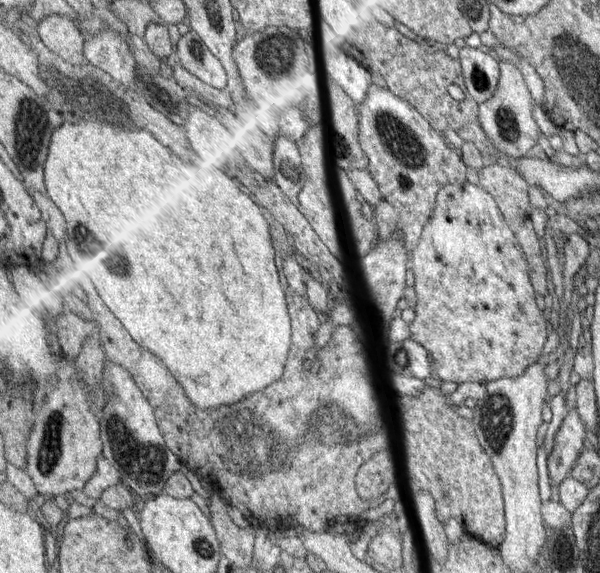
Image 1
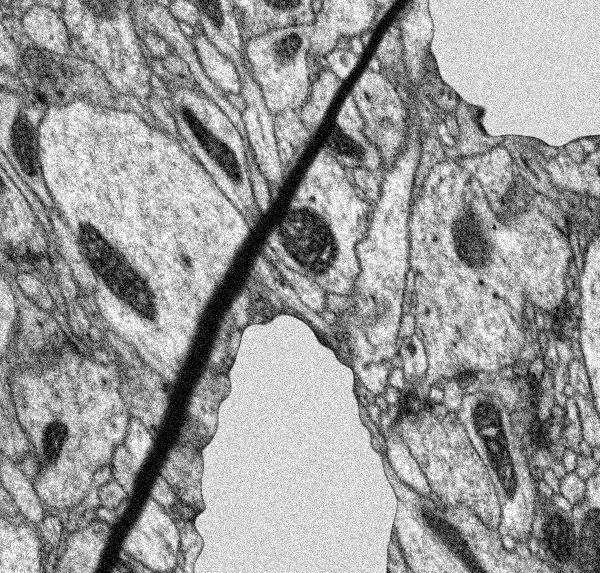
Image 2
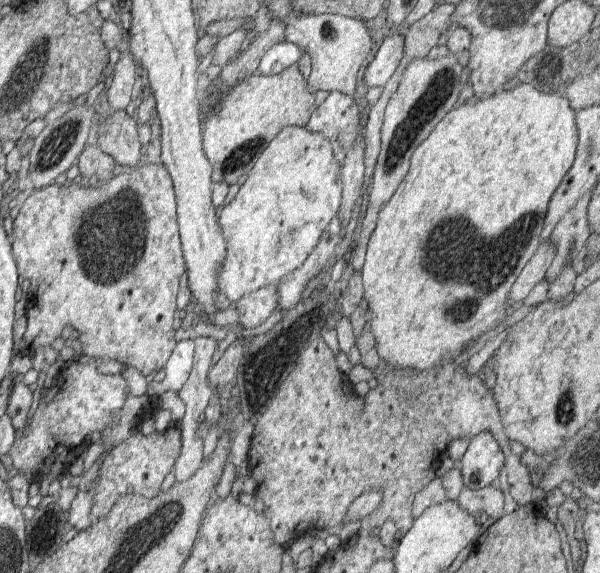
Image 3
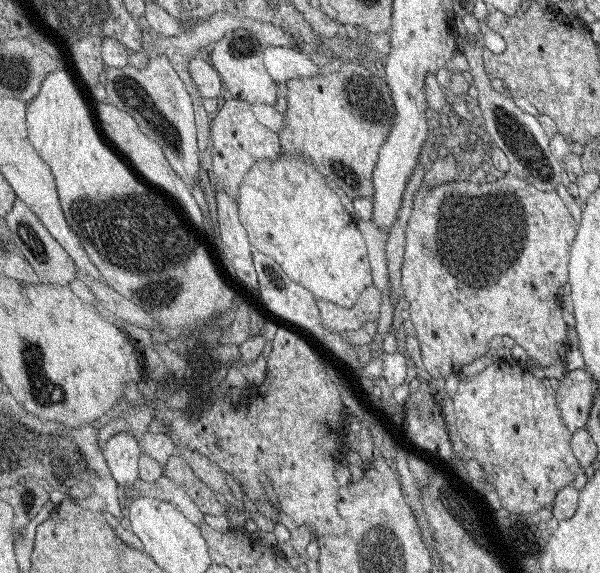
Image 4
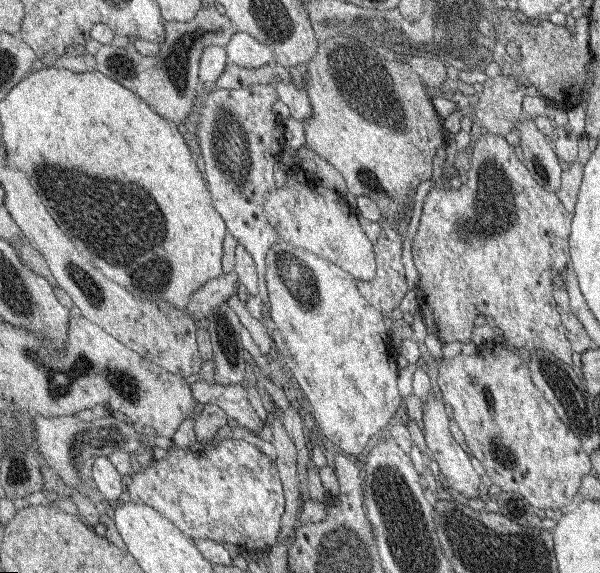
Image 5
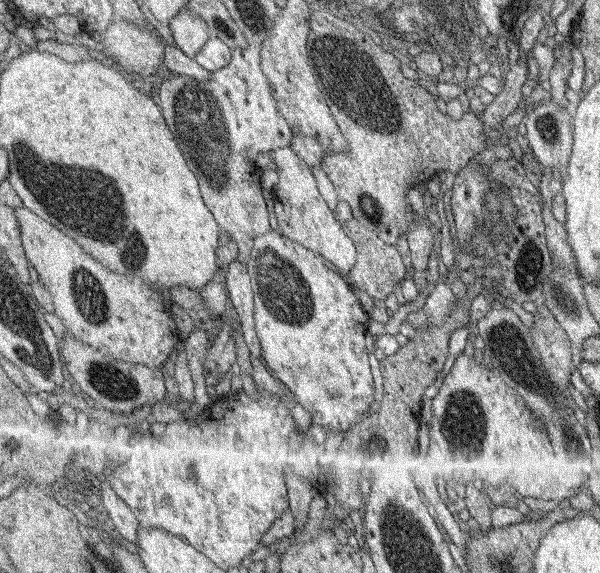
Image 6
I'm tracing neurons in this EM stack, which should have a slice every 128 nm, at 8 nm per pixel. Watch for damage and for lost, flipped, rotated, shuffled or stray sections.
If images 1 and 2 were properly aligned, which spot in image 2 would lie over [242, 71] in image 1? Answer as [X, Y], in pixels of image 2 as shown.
[256, 76]

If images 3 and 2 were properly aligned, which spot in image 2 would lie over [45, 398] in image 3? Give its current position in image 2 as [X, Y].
[547, 395]

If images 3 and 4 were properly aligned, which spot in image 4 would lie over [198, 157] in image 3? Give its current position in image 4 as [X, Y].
[389, 167]

